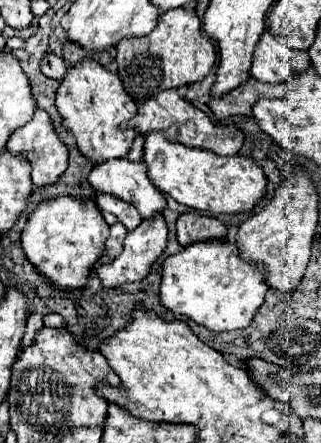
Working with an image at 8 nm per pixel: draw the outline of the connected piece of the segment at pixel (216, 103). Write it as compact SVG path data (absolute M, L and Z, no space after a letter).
M250 76L242 86L230 90L222 98L210 98L210 108L218 120L226 120L234 114L248 116L252 104L260 98L280 98L286 94L286 84L264 84Z

